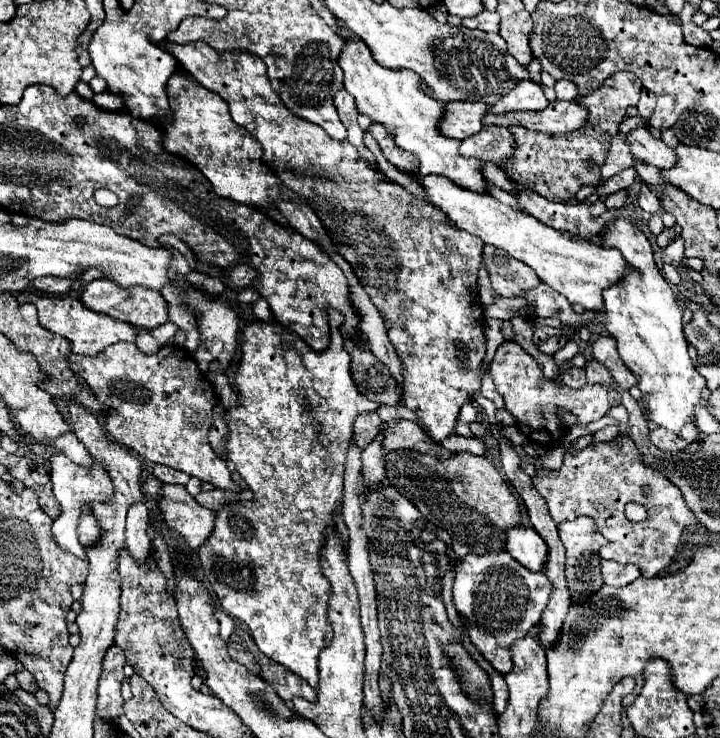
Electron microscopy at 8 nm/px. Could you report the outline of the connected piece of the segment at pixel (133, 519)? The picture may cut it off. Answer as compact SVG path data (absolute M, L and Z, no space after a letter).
M142 502L132 504L126 516L126 546L130 548L130 554L138 564L144 564L150 558L152 546L146 536L146 526L148 526L148 508Z

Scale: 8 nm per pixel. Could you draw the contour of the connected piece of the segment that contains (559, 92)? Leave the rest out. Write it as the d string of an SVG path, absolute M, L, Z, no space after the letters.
M560 80L560 82L556 82L554 90L556 90L556 98L558 98L558 100L576 100L576 98L578 98L578 88L576 88L576 84L572 84L570 80Z

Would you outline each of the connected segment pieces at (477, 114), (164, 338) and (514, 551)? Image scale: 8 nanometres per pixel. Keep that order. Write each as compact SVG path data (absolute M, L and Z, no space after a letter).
M448 102L444 120L438 124L446 138L464 140L482 130L482 116L486 114L486 104L482 102Z
M166 322L166 324L150 330L150 334L152 334L152 336L158 340L158 344L162 344L162 346L164 346L164 344L170 344L176 332L178 332L178 326L172 324L172 322Z
M522 522L518 528L510 528L510 532L506 532L506 552L510 552L510 556L528 570L542 572L548 546L528 522Z

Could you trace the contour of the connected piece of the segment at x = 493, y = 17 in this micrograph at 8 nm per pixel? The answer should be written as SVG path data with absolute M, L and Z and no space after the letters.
M488 10L480 12L478 16L465 18L461 23L465 28L479 29L484 32L498 32L498 24L500 24L498 14L496 12L488 12Z

